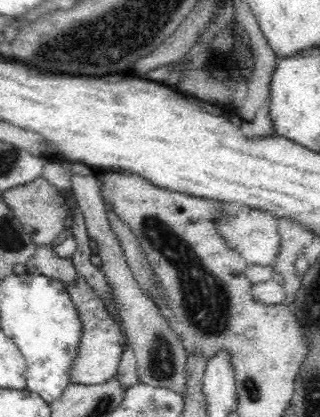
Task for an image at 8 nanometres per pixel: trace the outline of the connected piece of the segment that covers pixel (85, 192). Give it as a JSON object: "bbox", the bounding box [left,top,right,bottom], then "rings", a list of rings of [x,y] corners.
{"bbox":[70,171,188,395],"rings":[[[70,171],[72,177],[72,193],[77,199],[77,206],[83,214],[86,232],[89,239],[95,239],[101,263],[107,270],[111,284],[115,290],[123,318],[126,334],[129,335],[129,347],[133,350],[136,359],[138,381],[155,388],[168,388],[180,395],[185,395],[186,363],[188,356],[184,351],[181,340],[168,326],[165,318],[155,307],[154,300],[146,296],[139,286],[139,282],[133,278],[129,264],[123,258],[121,244],[117,242],[114,229],[110,226],[104,200],[102,198],[101,186],[96,173],[83,177],[75,175]]]}

